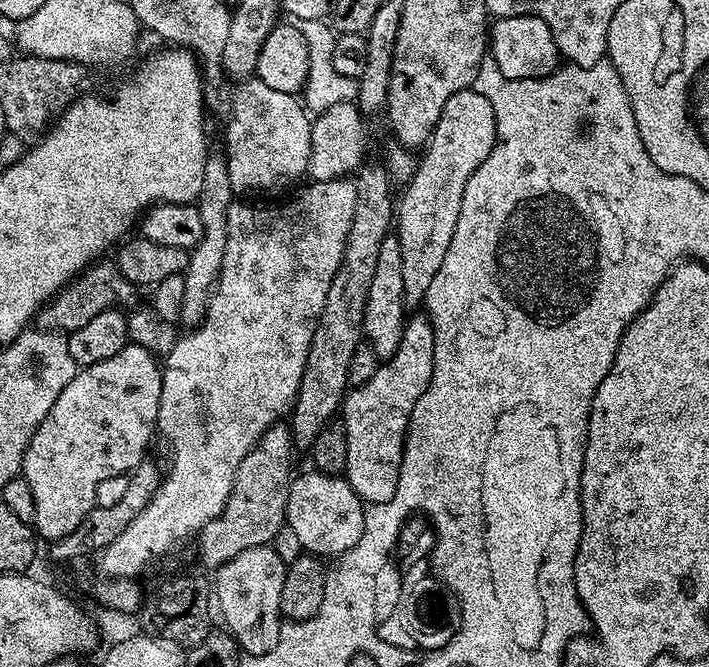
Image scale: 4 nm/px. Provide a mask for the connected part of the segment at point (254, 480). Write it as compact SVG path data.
M277 422L264 431L250 454L242 458L242 466L238 466L232 493L222 514L206 522L206 526L198 533L200 560L210 570L217 570L235 555L251 547L271 545L280 528L282 532L288 514L288 485L293 475L292 452L294 448L290 443L289 425Z

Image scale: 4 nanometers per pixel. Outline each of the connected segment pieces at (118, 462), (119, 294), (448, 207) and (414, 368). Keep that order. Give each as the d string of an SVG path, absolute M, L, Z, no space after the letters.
M130 342L118 350L114 358L81 367L70 386L58 394L58 402L50 406L50 414L42 418L42 426L38 426L34 438L30 440L22 469L24 480L30 482L30 490L34 490L34 528L43 539L45 536L45 541L51 542L70 534L97 507L96 495L100 492L100 484L106 483L111 476L123 477L131 473L145 459L147 452L144 451L152 440L152 432L154 436L157 431L156 419L163 382L164 374L157 357L152 355L150 349Z
M93 263L87 270L81 272L71 284L67 284L64 289L56 293L36 314L35 327L41 332L71 334L82 330L82 326L86 326L86 322L90 322L90 318L102 314L102 310L117 306L124 310L131 309L137 303L137 301L135 302L136 292L138 292L137 285L131 284L122 275L115 263L104 263Z
M475 87L464 88L454 94L442 106L442 114L438 118L436 128L423 149L422 159L416 165L416 172L407 181L404 193L399 193L398 207L394 212L394 235L402 246L402 290L404 291L404 306L408 310L416 310L423 305L424 295L430 290L430 282L434 282L434 274L438 274L438 266L446 256L450 246L450 238L458 224L458 214L462 204L462 194L470 174L487 158L493 145L496 144L496 119L494 106L478 94Z
M412 314L407 317L398 350L377 367L370 382L362 382L362 386L352 388L345 395L342 423L346 434L346 466L343 475L365 505L390 502L390 498L394 498L404 457L404 440L408 437L408 419L418 398L428 389L433 370L432 323L427 315Z

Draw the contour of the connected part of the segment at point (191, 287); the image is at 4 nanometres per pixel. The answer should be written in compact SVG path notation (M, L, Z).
M211 143L206 154L206 170L200 191L200 199L195 201L202 218L202 238L197 248L191 249L188 258L188 268L182 274L186 282L186 302L182 304L181 325L195 326L203 320L206 310L212 301L212 293L220 281L222 258L226 258L226 238L228 237L228 211L234 203L234 191L230 182L230 170L227 168L225 145Z

